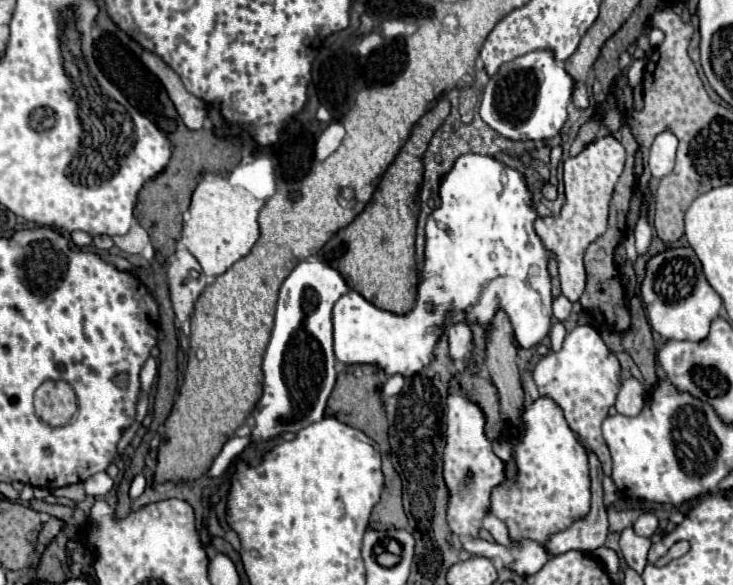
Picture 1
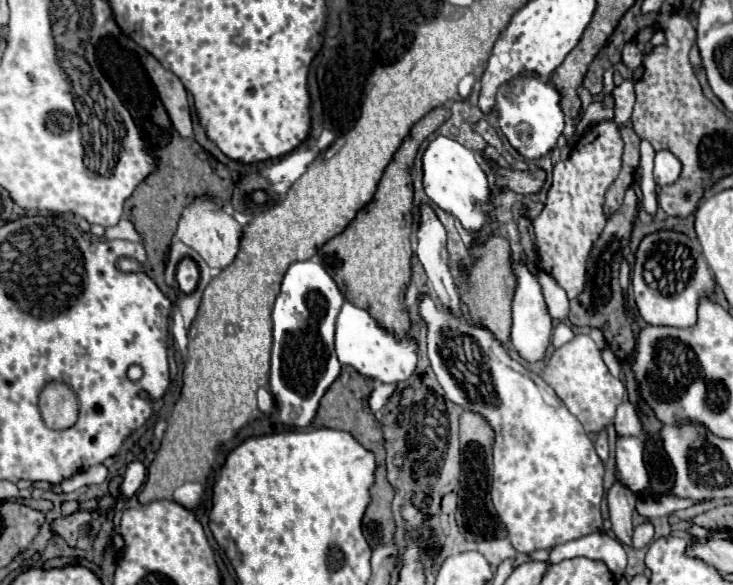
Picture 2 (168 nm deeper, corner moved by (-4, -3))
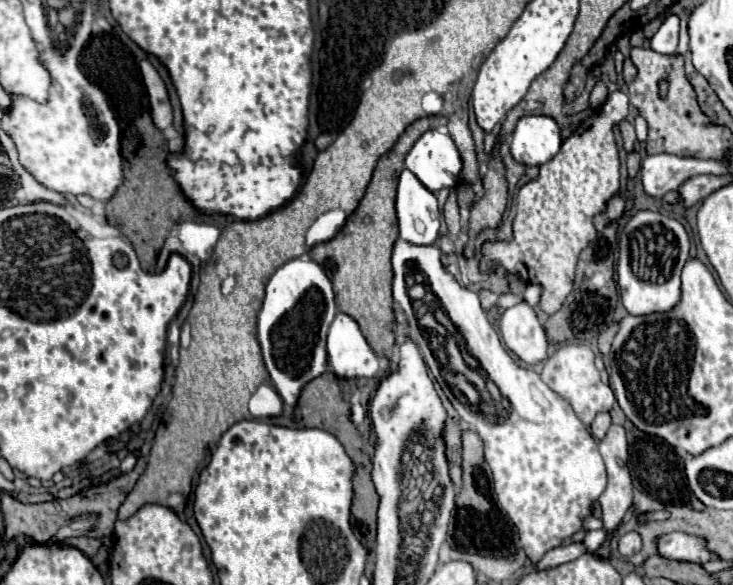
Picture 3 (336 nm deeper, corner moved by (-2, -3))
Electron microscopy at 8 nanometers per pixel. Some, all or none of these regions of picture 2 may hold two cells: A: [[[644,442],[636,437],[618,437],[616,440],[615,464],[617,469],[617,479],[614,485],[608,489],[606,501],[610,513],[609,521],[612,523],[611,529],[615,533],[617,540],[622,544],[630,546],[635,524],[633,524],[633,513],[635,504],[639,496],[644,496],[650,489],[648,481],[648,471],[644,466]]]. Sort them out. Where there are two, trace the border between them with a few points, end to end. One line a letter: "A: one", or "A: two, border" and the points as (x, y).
A: two, border (617, 478), (628, 486), (638, 496)

